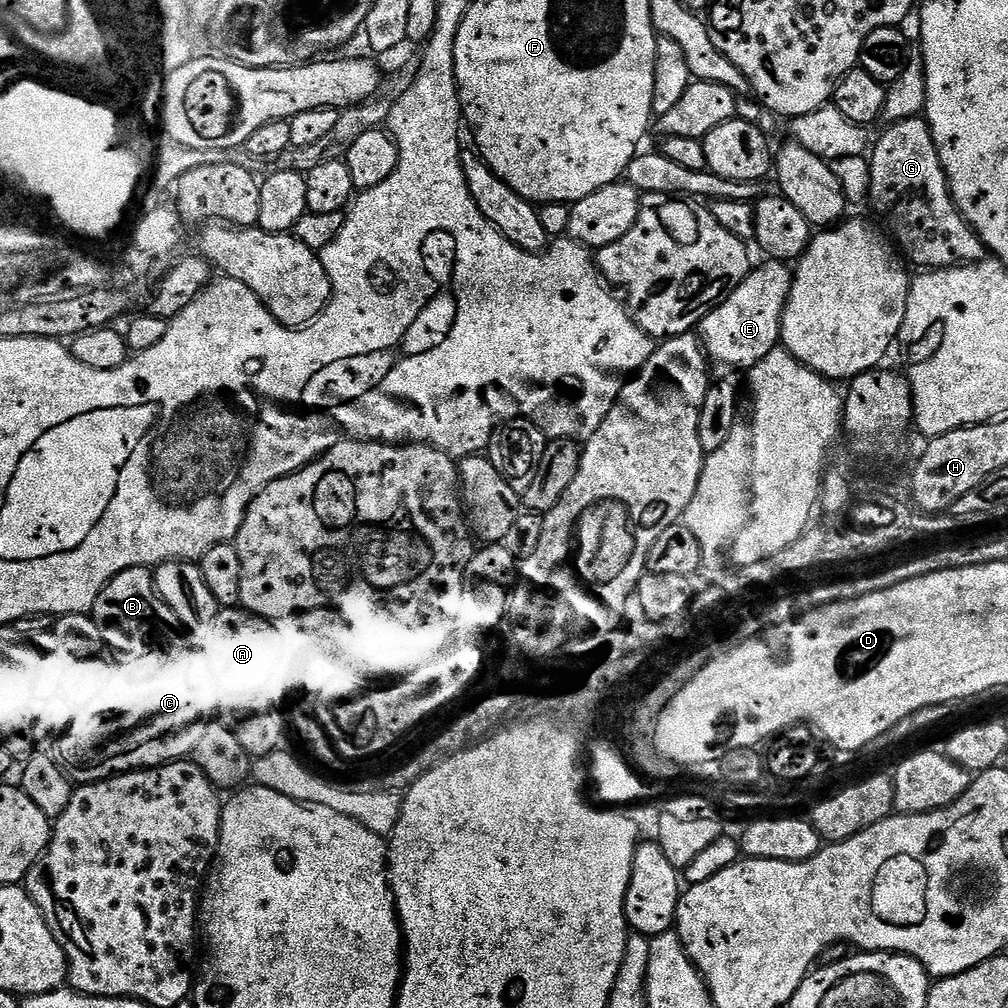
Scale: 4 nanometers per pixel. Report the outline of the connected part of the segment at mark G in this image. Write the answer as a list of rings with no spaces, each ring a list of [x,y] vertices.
[[[912,116],[909,120],[889,123],[887,127],[870,152],[872,165],[868,168],[868,196],[872,199],[873,210],[884,219],[885,226],[892,231],[891,239],[902,253],[903,259],[908,262],[913,260],[920,270],[955,268],[963,263],[974,264],[977,260],[985,259],[986,249],[980,235],[956,209],[927,119]]]

